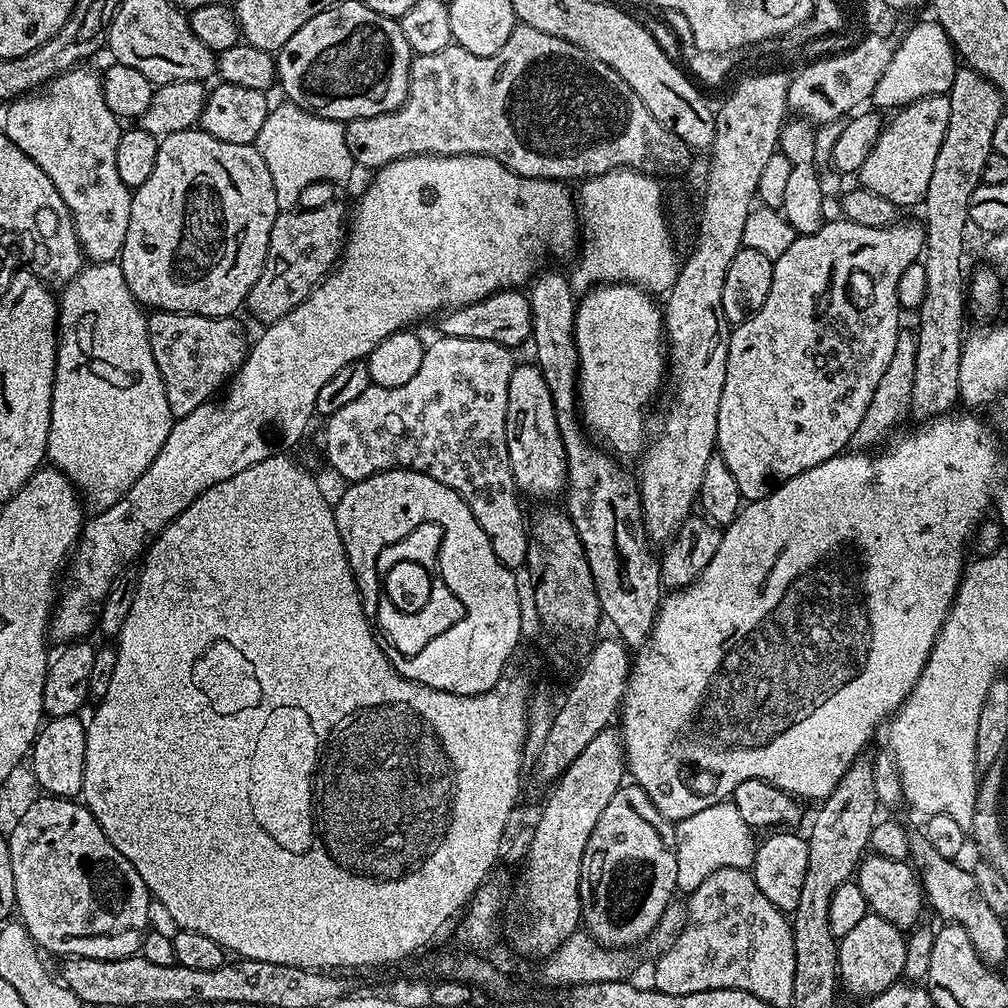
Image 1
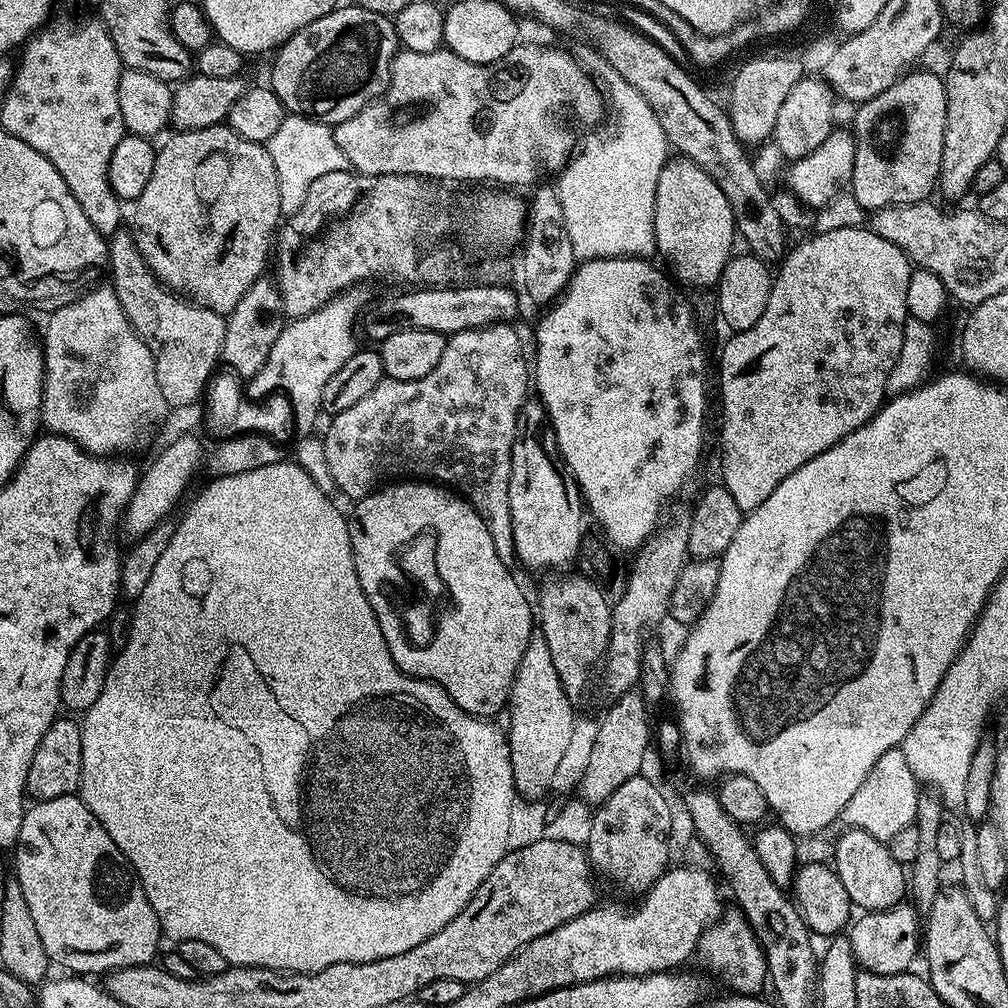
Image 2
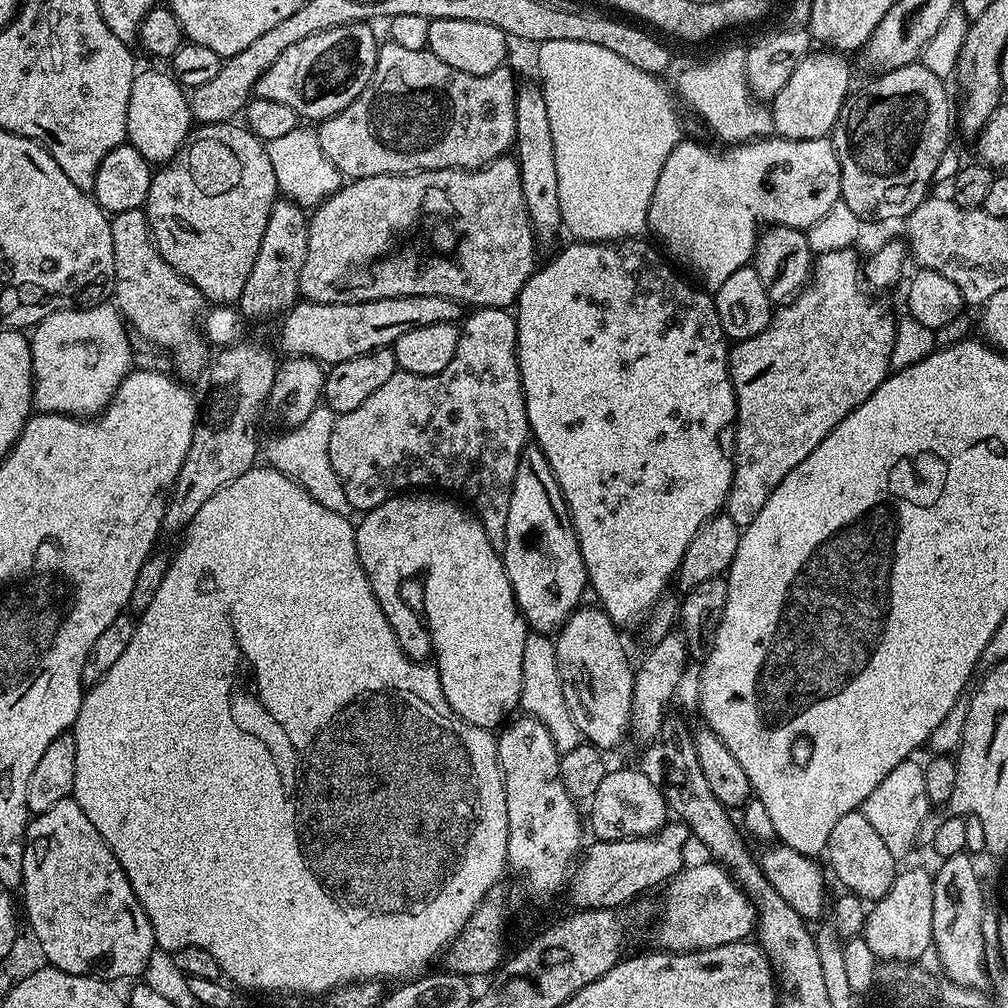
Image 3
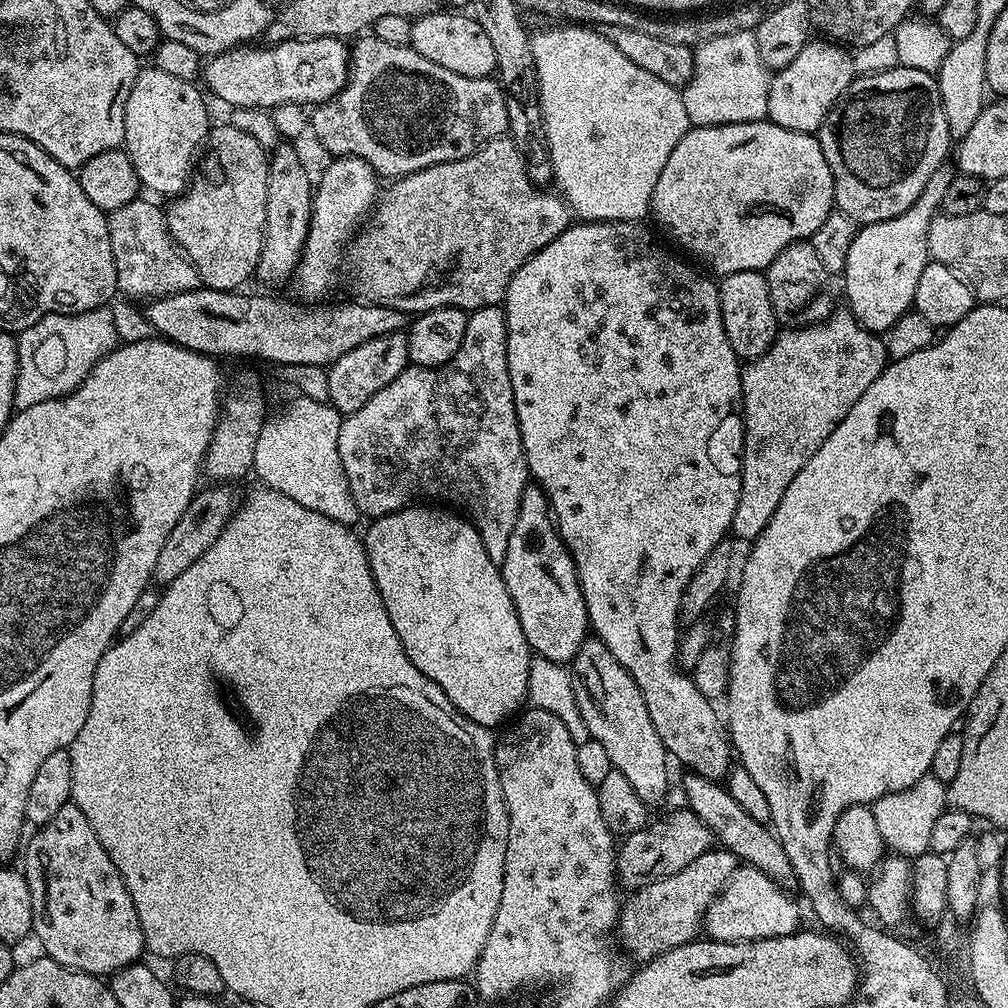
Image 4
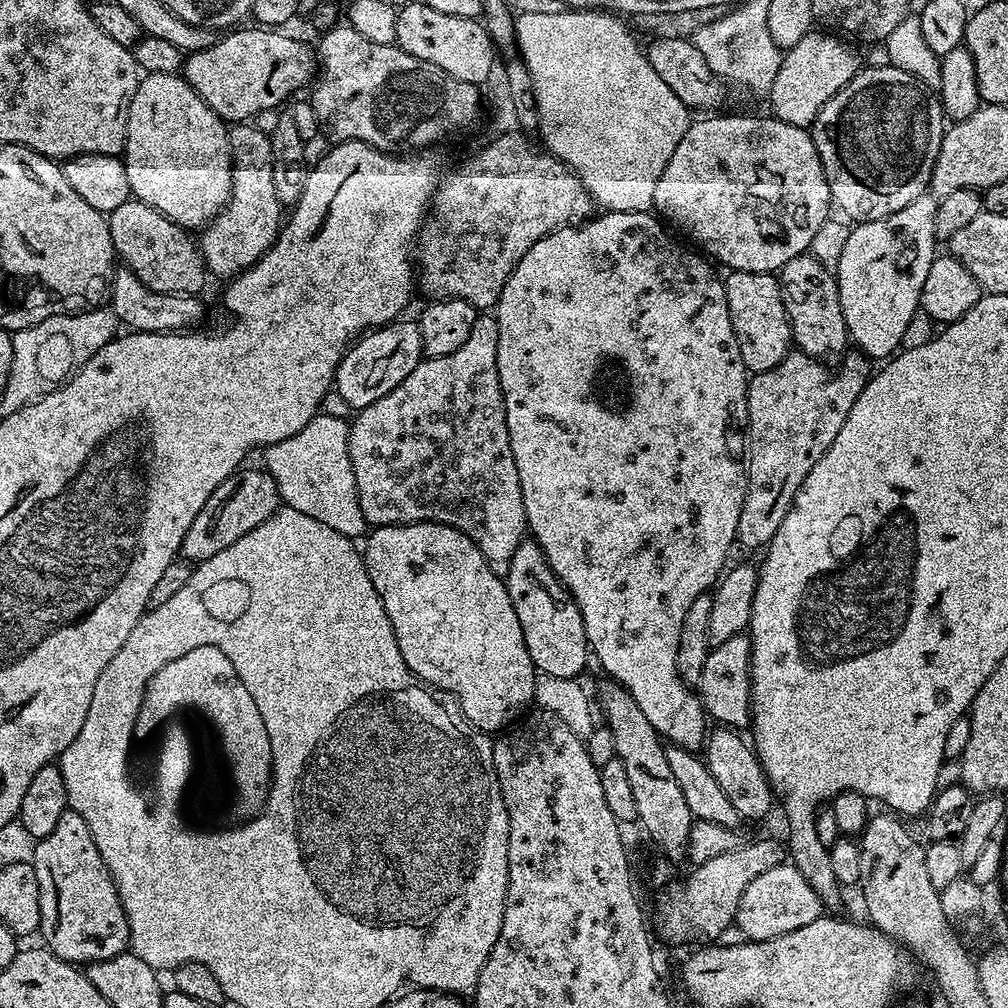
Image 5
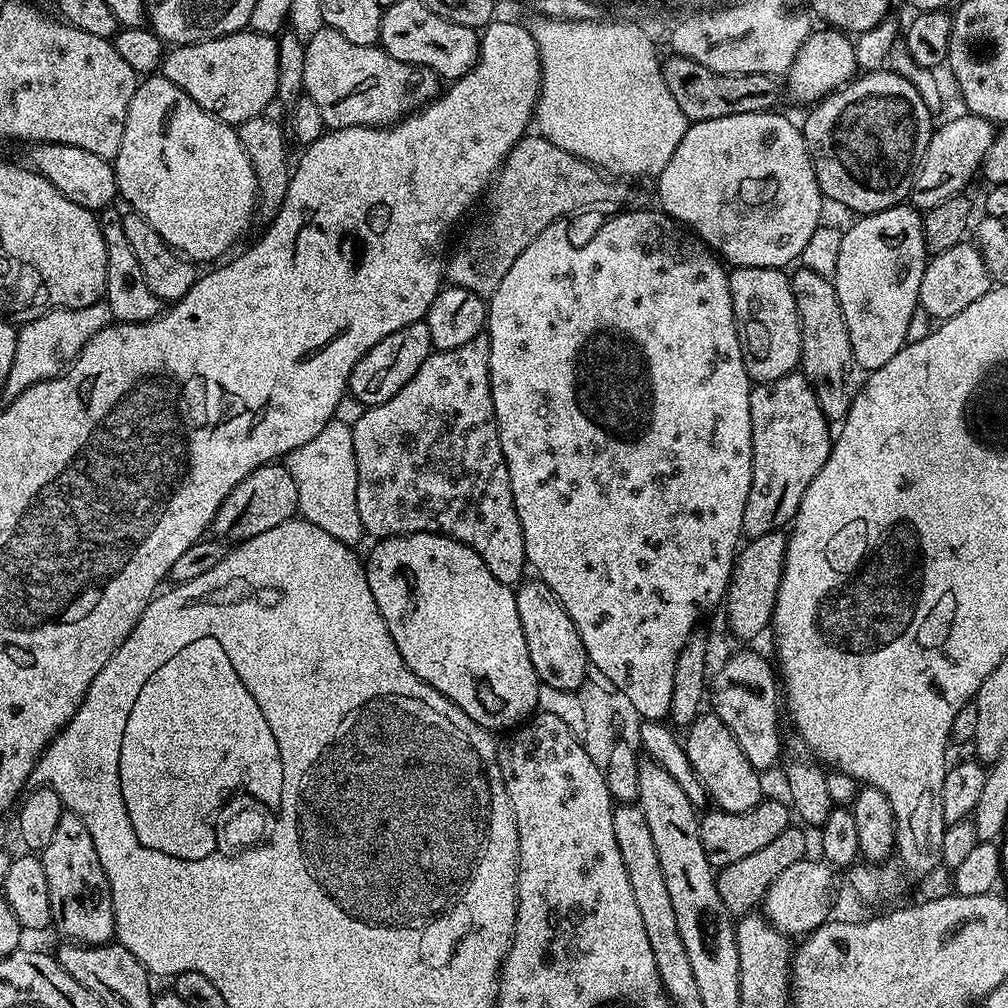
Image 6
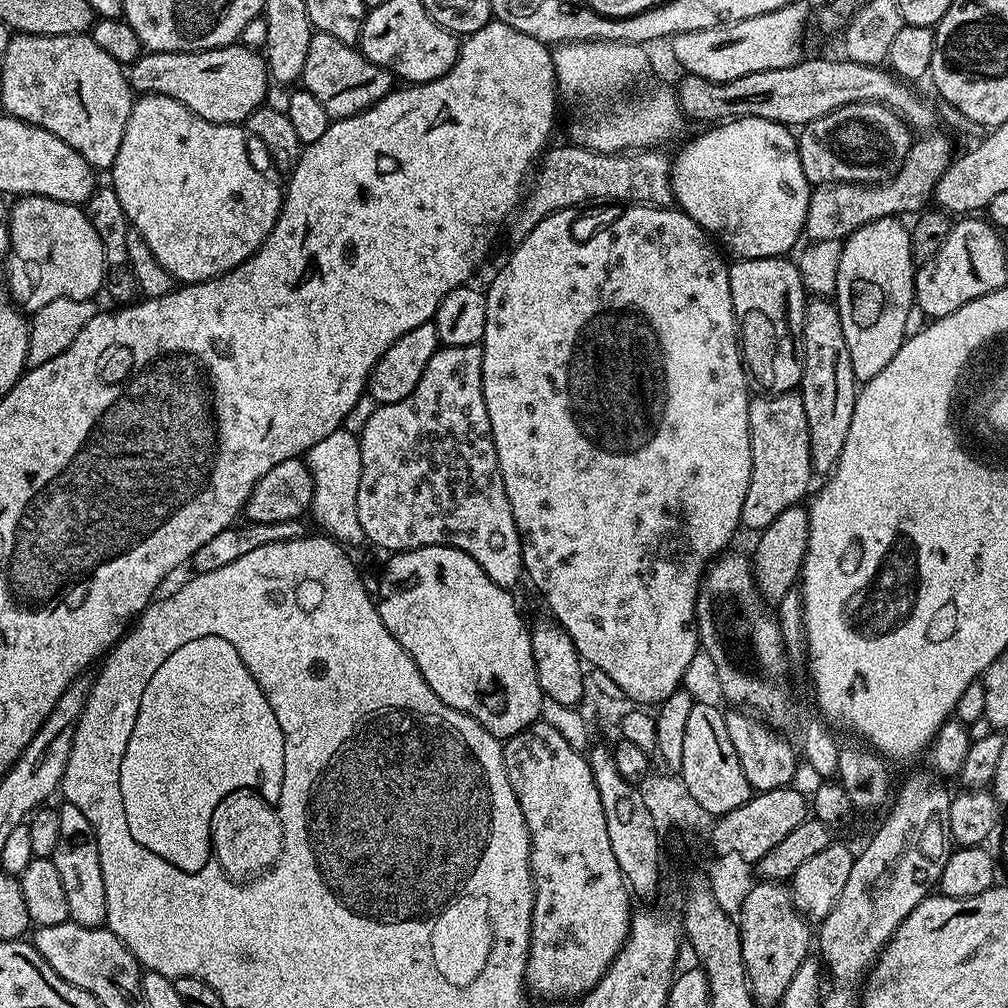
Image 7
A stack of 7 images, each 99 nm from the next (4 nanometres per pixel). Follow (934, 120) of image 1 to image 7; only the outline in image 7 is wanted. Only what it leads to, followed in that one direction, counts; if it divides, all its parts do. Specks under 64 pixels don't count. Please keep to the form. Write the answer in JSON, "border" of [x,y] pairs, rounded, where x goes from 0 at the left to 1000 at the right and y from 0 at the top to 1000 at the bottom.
{"border":[[[860,99],[805,119],[793,128],[792,142],[803,183],[872,183],[893,168],[907,142],[907,131],[885,107]]]}

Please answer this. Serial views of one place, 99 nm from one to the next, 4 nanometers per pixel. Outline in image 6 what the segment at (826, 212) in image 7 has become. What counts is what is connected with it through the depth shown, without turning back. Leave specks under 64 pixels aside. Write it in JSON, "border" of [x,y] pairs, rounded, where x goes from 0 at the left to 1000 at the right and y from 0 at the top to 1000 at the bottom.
{"border":[[[955,113],[940,119],[926,130],[909,171],[905,174],[904,201],[910,207],[920,208],[938,200],[938,196],[953,193],[956,186],[975,168],[976,158],[986,138],[986,123],[973,115]]]}

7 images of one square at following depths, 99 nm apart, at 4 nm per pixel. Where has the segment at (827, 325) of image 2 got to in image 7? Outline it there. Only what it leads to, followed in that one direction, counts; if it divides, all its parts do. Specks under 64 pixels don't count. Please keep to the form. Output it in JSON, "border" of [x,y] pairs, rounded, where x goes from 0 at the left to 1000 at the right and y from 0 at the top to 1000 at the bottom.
{"border":[[[790,387],[777,389],[771,393],[765,391],[747,392],[742,399],[742,414],[744,415],[744,431],[746,432],[746,469],[744,470],[744,486],[740,486],[740,498],[736,498],[736,514],[734,518],[739,525],[750,524],[749,526],[757,526],[760,522],[764,522],[764,518],[768,518],[768,514],[772,514],[772,510],[776,510],[776,506],[791,503],[797,497],[794,495],[798,491],[800,491],[799,493],[803,491],[802,479],[805,478],[806,472],[808,473],[806,455],[804,454],[804,427],[800,419],[800,407],[796,403],[796,395],[793,388]]]}

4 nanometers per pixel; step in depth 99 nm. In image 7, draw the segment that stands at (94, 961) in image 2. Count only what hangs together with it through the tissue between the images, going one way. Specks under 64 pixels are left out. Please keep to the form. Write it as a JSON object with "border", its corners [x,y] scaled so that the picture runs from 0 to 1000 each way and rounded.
{"border":[[[63,796],[58,802],[58,835],[51,852],[62,870],[62,883],[65,885],[67,912],[86,921],[98,921],[105,914],[105,883],[101,875],[101,855],[97,855],[97,835],[93,819],[77,800]]]}

